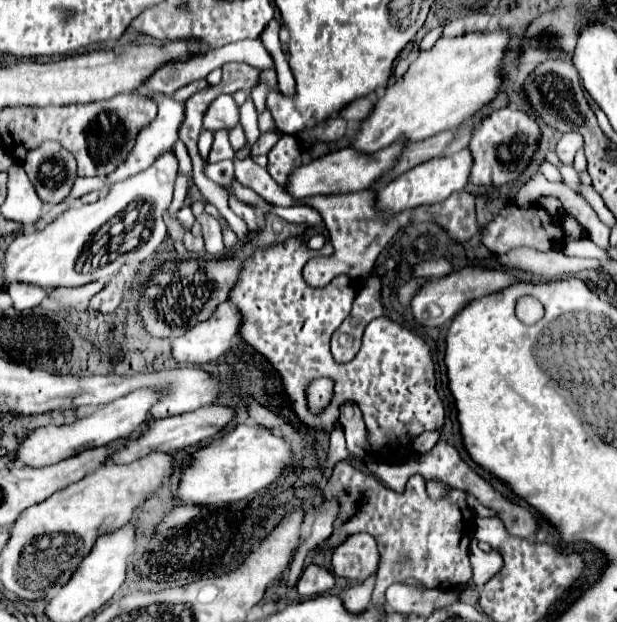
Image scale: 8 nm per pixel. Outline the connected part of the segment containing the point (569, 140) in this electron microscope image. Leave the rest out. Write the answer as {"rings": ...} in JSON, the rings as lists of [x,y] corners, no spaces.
{"rings":[[[565,133],[555,147],[555,155],[561,163],[573,165],[573,157],[579,147],[583,147],[583,137],[579,137],[579,133]]]}

